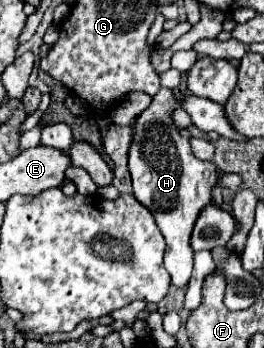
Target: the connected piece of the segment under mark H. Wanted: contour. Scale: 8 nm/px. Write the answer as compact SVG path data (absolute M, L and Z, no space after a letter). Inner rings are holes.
M160 89L152 103L134 119L134 137L128 149L128 169L134 197L150 209L166 239L164 267L172 277L172 285L186 287L194 265L190 233L200 211L208 205L208 201L212 201L218 171L212 161L200 161L192 155L188 129L178 129L174 123L176 109L180 109L180 97L172 89Z

